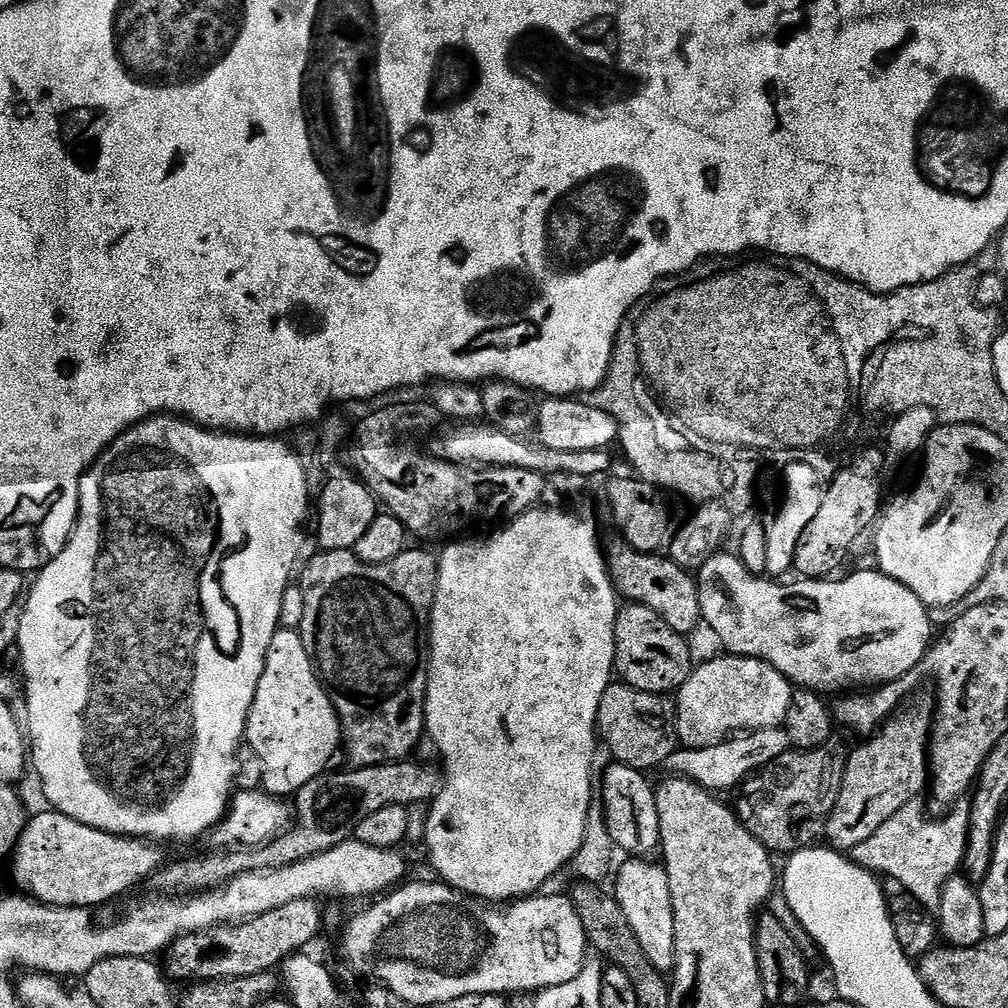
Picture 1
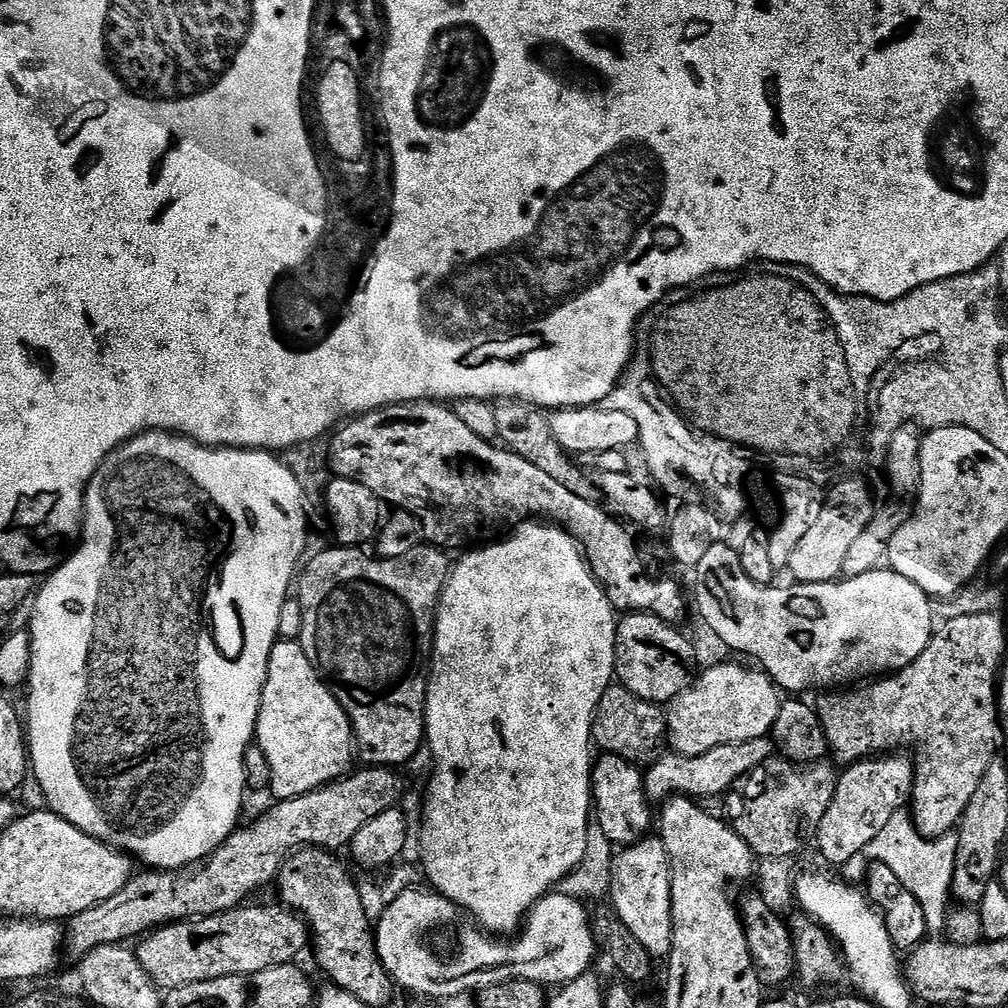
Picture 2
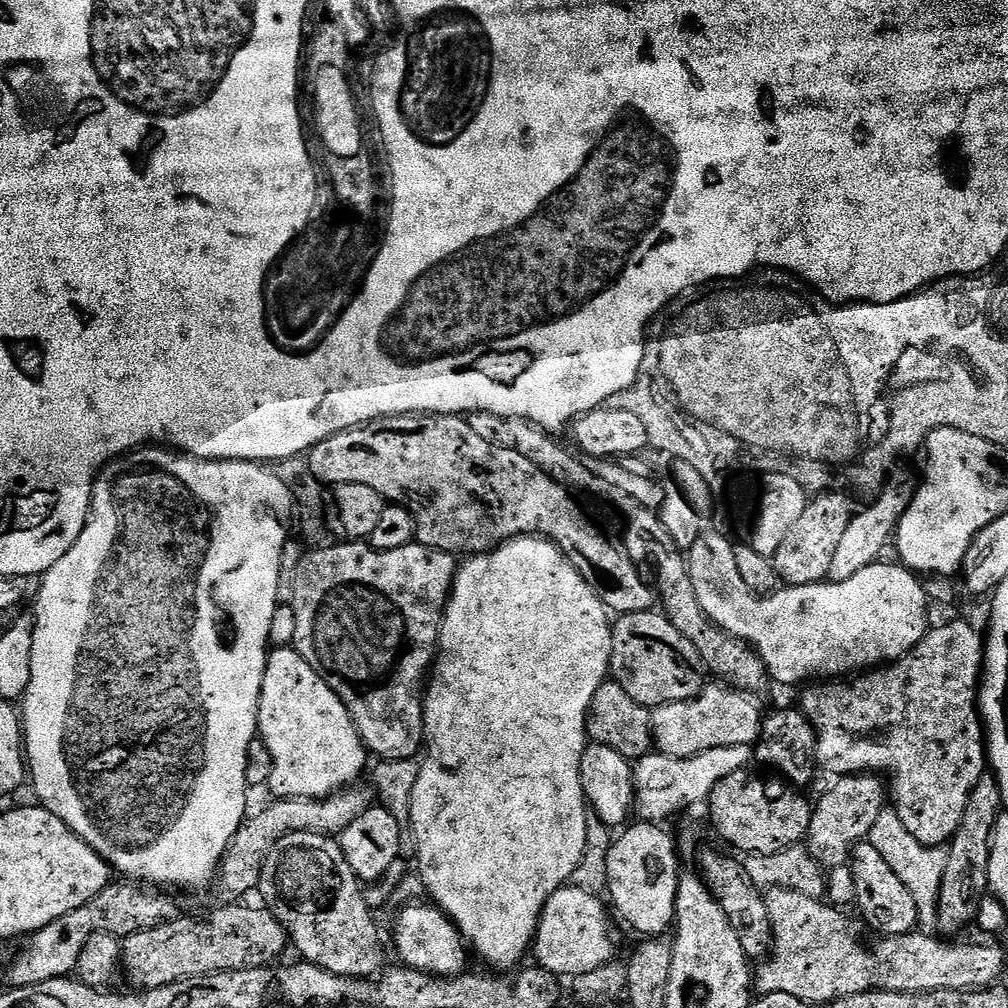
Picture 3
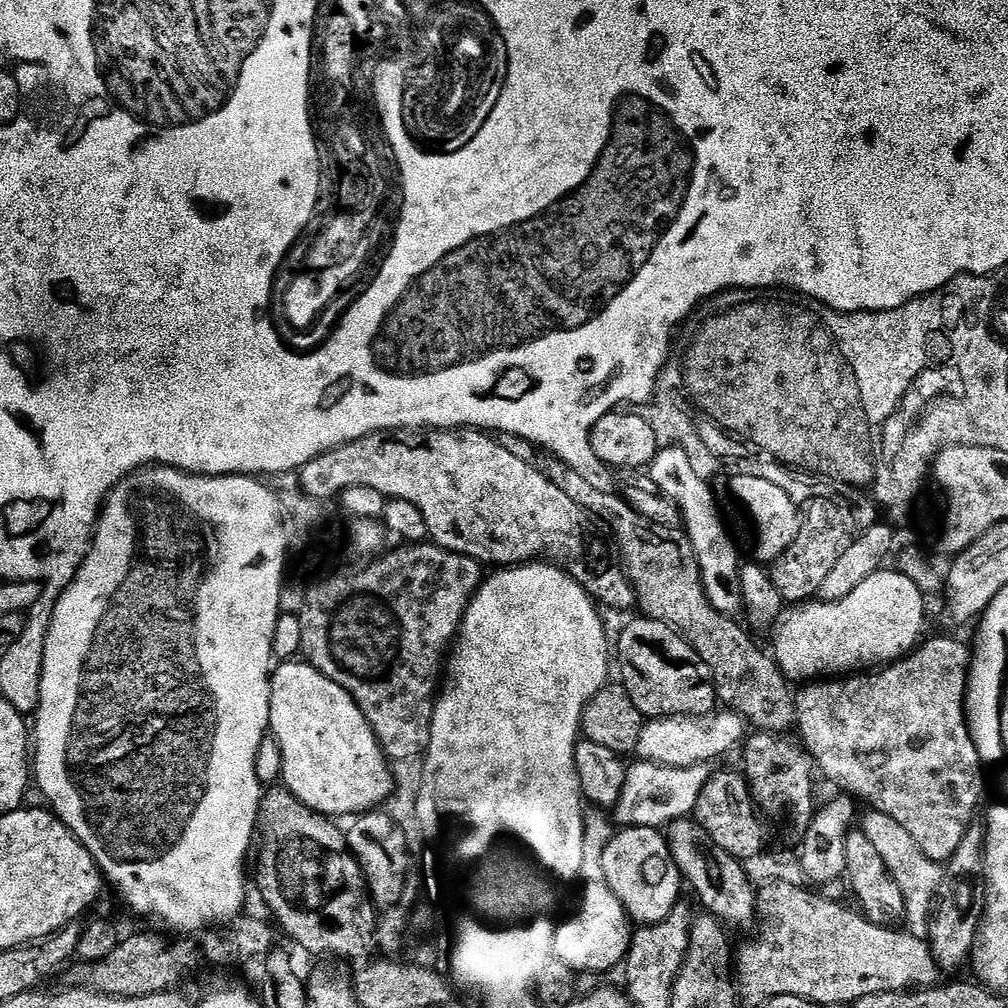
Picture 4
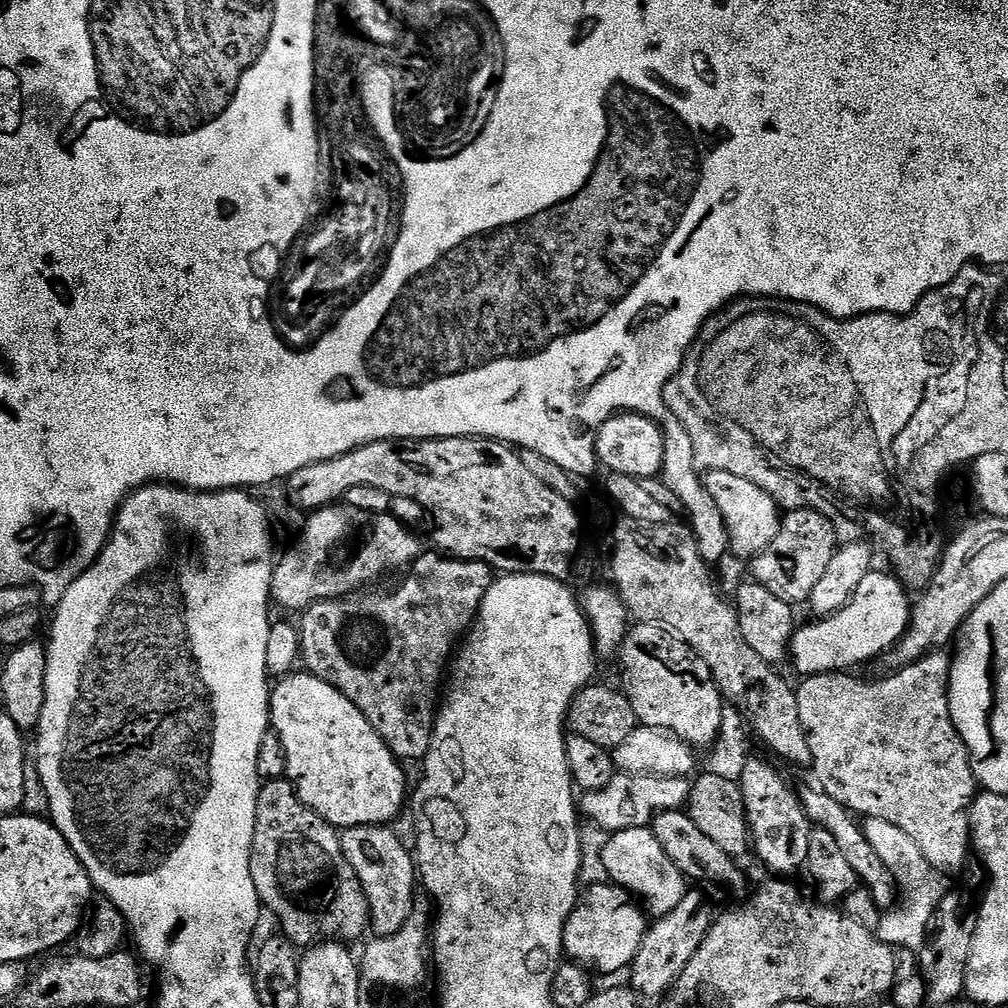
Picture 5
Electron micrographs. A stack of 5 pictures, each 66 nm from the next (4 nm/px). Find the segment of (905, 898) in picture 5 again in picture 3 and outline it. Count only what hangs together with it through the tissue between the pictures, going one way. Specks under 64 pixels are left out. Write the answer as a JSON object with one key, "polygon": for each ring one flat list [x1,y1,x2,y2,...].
{"polygon":[[885,810,872,827,870,842,886,858,890,870,902,878,902,882,910,889,914,902,918,902,920,923,918,930,924,936,936,936,940,927,938,908,940,906,940,891,942,890,943,875,946,874,948,853,944,848,927,848,902,826,898,814,894,810]]}

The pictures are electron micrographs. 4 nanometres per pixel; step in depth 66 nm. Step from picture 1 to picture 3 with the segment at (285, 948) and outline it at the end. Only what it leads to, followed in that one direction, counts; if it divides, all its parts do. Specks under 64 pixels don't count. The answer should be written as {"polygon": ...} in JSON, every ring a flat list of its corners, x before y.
{"polygon":[[267,907,260,908,216,908,209,916,200,916,197,920,177,918,158,926,154,930,142,930,138,934,123,937,123,975,136,990,158,990,162,986,184,984,194,978,213,976,219,972,255,973,256,968,272,964,289,947,288,932,280,925,278,918]]}

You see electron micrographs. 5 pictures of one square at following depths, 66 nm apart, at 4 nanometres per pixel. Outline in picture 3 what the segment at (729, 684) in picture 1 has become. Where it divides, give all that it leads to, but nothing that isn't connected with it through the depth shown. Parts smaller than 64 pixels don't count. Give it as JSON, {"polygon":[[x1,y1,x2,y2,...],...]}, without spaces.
{"polygon":[[731,686,705,687,694,700,664,704,655,709,652,718,652,734,655,747,662,755,676,759,692,759,718,747,755,745,762,731,760,708,751,695]]}

